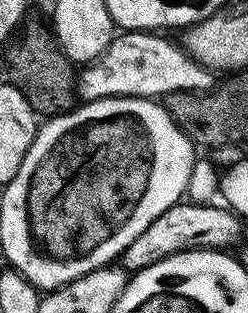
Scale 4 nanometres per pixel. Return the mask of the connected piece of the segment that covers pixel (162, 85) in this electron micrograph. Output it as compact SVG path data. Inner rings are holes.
M126 31L114 34L106 51L92 63L82 66L75 79L78 100L90 103L96 99L152 99L176 91L208 91L215 75L197 63L180 42L164 39L151 31Z

